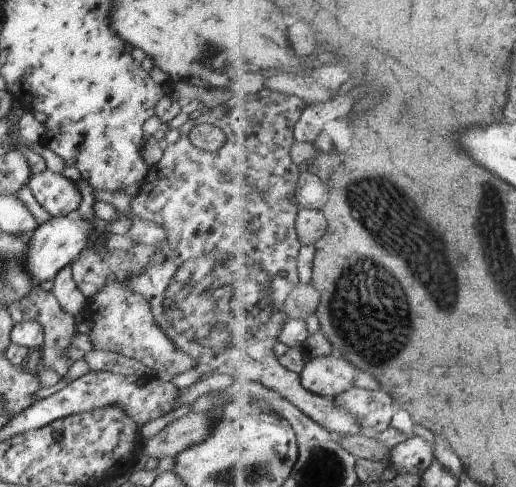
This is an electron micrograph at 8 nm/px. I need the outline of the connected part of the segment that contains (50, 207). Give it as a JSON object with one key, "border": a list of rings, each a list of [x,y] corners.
{"border":[[[45,169],[39,174],[31,174],[26,183],[35,202],[51,217],[74,215],[81,202],[75,182],[60,173]]]}

